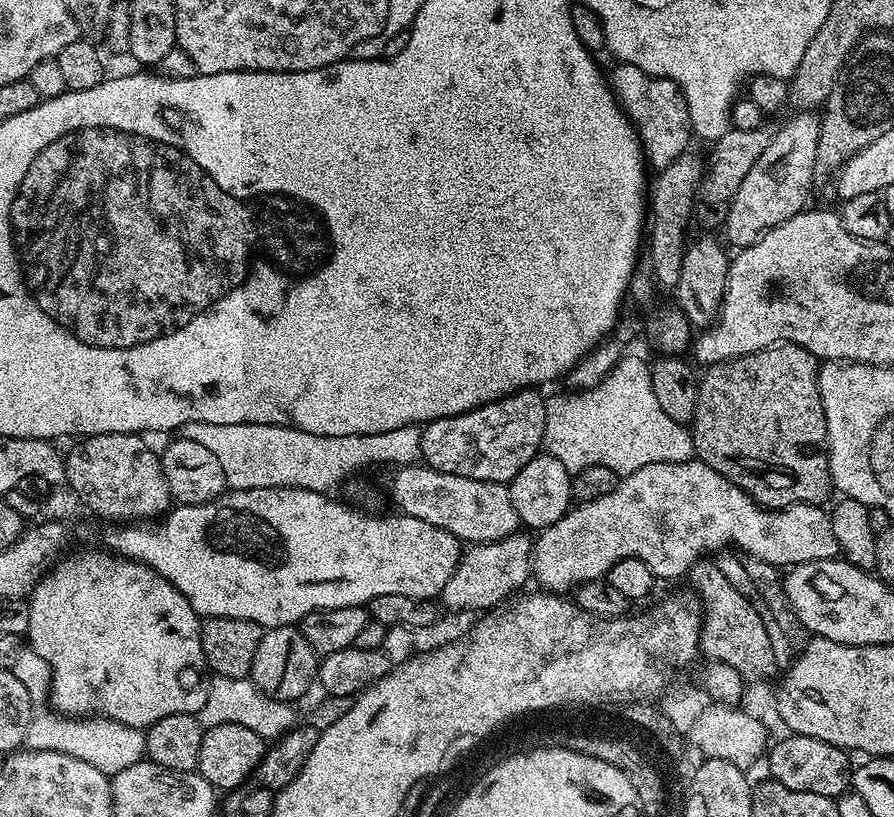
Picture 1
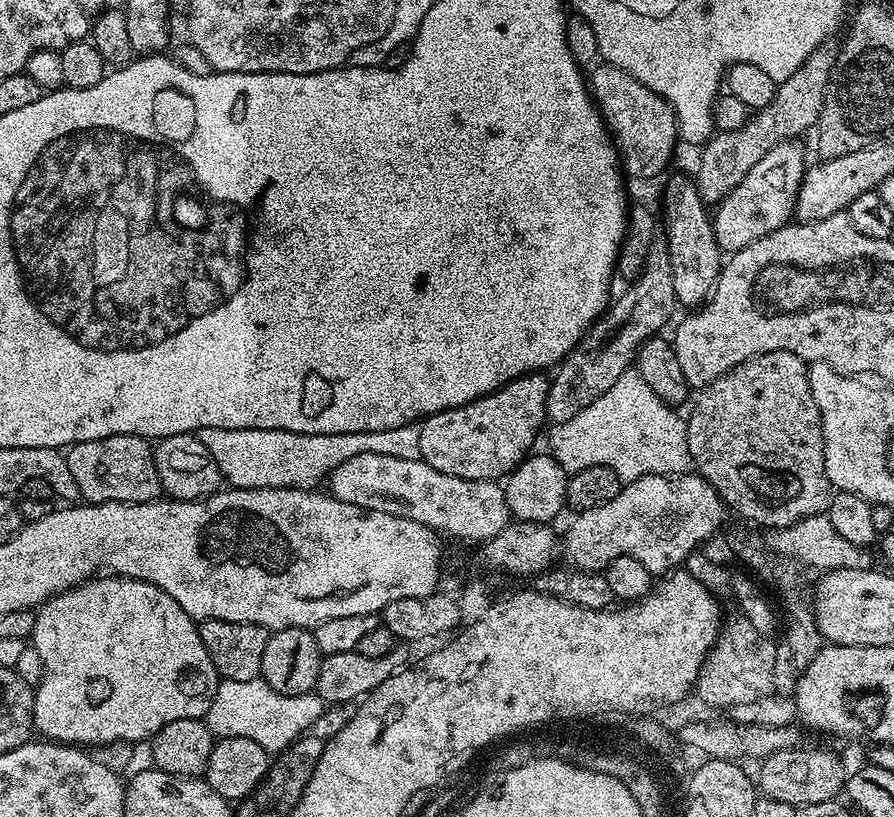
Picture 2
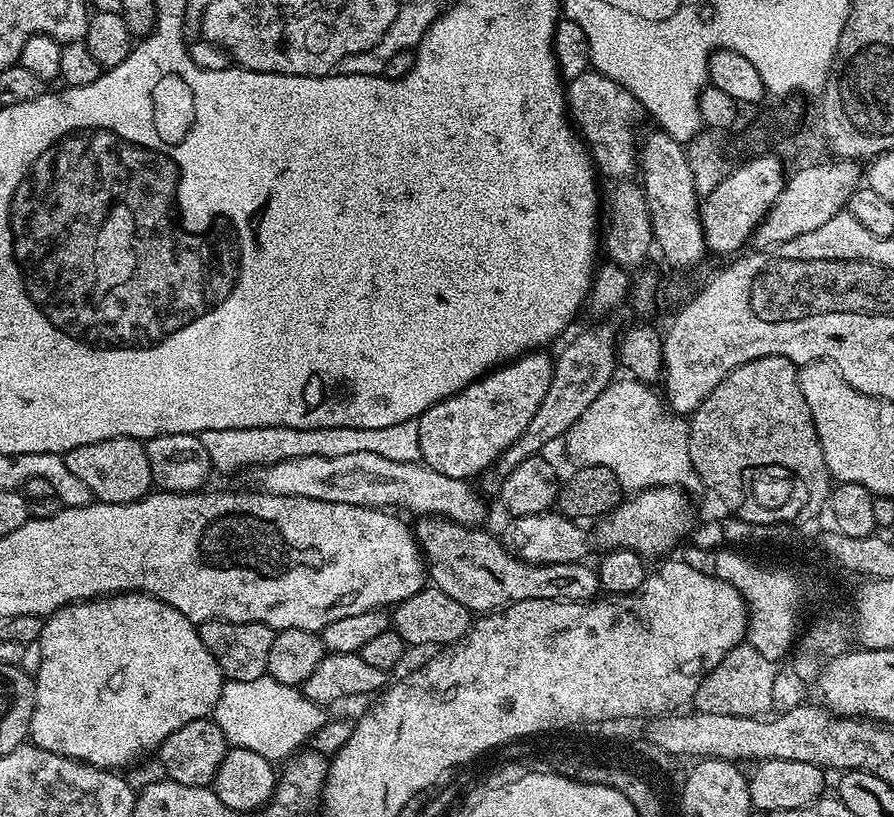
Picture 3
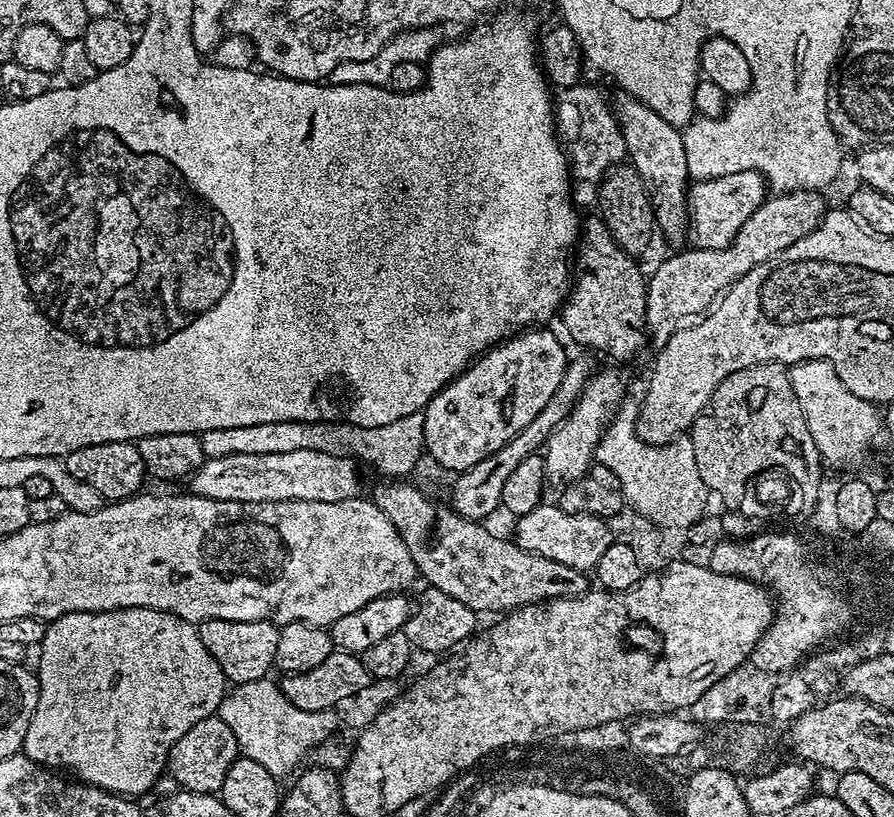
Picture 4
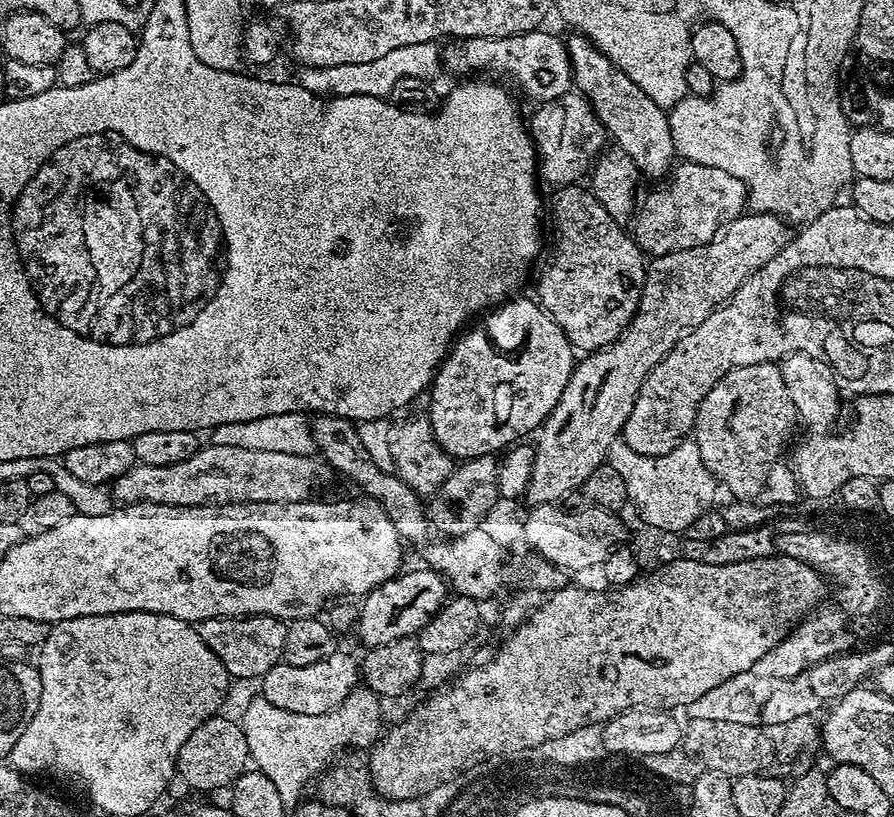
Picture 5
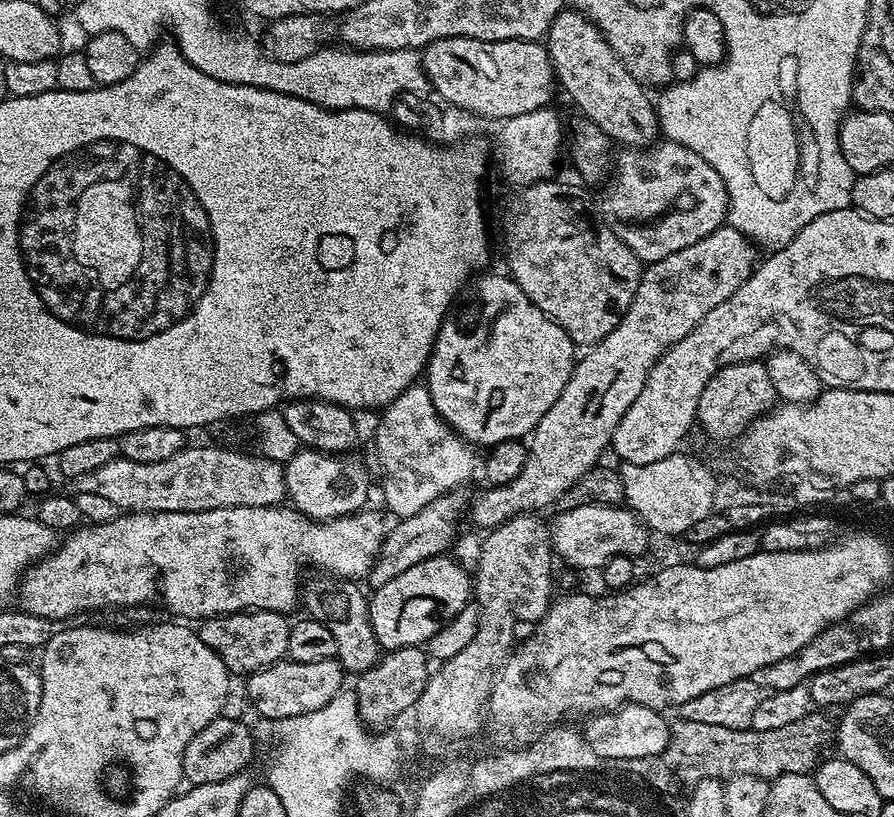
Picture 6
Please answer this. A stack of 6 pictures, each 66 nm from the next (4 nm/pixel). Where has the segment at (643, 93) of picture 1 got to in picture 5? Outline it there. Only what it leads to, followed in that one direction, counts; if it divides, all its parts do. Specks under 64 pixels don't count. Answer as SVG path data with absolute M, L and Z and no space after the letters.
M567 92L562 98L539 105L529 117L529 135L537 153L539 177L555 187L581 183L608 144L604 124L594 114L589 102L580 92Z

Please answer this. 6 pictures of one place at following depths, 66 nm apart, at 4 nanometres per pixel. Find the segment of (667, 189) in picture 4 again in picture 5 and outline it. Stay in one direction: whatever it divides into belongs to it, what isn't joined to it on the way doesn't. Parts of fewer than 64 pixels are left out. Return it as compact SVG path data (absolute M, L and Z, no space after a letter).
M572 34L572 37L567 37L566 43L572 63L572 82L575 91L580 92L588 100L594 114L604 124L611 143L630 154L641 177L649 176L650 179L656 180L652 182L663 181L671 173L678 156L674 138L671 137L669 113L652 102L587 38Z

